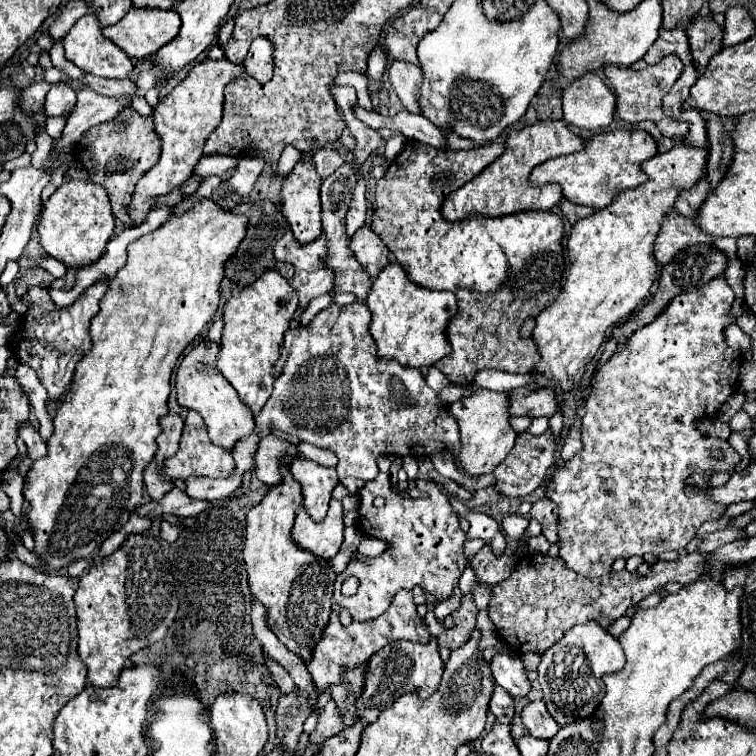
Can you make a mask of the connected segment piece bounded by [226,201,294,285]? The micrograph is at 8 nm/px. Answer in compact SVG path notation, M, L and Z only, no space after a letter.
M256 201L256 203L240 205L236 209L236 213L246 215L250 221L248 221L248 231L246 231L244 241L240 243L236 255L232 259L228 259L228 263L226 263L226 277L230 281L236 281L238 285L250 285L250 283L254 283L254 279L258 279L258 275L262 271L276 269L276 271L280 271L282 277L290 279L290 275L294 273L292 265L274 259L274 239L284 235L284 215L280 213L280 209L270 201Z

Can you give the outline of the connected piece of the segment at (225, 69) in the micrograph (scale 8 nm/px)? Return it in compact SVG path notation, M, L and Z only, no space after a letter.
M204 59L202 63L196 63L188 77L178 83L154 109L154 131L158 139L162 141L162 153L158 163L138 181L138 187L132 195L130 205L126 211L130 213L130 219L134 221L134 227L144 223L146 215L156 207L158 197L168 195L174 187L180 187L194 171L194 165L202 157L204 143L208 135L220 125L222 119L222 103L224 103L224 87L238 75L242 75L242 65L234 65L228 59Z

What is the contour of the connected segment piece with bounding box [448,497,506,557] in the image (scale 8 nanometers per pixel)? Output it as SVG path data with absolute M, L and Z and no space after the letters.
M448 497L448 499L450 499L450 505L458 511L458 515L468 519L468 523L470 523L468 537L484 539L486 545L492 547L492 553L496 557L500 557L504 553L504 547L506 547L506 539L504 539L504 535L500 531L500 525L490 515L474 511L474 509L468 509L460 499L456 499L456 497Z

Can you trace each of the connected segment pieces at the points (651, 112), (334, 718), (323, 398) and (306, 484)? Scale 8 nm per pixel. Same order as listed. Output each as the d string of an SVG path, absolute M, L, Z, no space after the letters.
M674 55L664 57L656 65L648 65L642 71L634 71L630 67L616 67L616 65L606 65L604 75L610 81L614 93L616 93L616 115L626 121L626 123L640 123L640 121L654 121L664 137L672 139L682 139L688 133L688 123L680 123L674 119L666 119L662 113L662 97L670 91L670 87L676 83L676 79L682 73L682 61Z
M328 701L328 705L322 709L318 717L316 731L310 735L310 743L320 749L328 737L340 731L340 725L342 725L342 713L338 711L338 707L334 707L334 701Z
M352 303L352 305L336 305L322 309L308 327L288 329L284 335L284 347L288 349L288 359L280 377L274 381L274 391L262 411L254 417L256 427L254 433L242 439L238 447L234 447L232 455L236 461L236 471L228 478L211 479L208 477L188 477L186 479L186 495L192 499L214 501L232 495L242 481L242 473L254 465L254 455L260 439L270 435L274 429L280 429L300 441L312 443L316 447L330 449L338 455L338 475L358 477L362 481L372 481L379 473L377 467L378 455L430 455L430 449L450 449L458 451L458 427L454 419L446 419L448 407L436 399L436 391L430 389L418 369L398 367L398 363L386 363L386 359L376 359L376 343L368 335L370 311L366 303Z
M296 459L290 463L290 473L302 487L302 507L312 521L320 523L328 511L330 493L338 485L336 471L308 459Z

